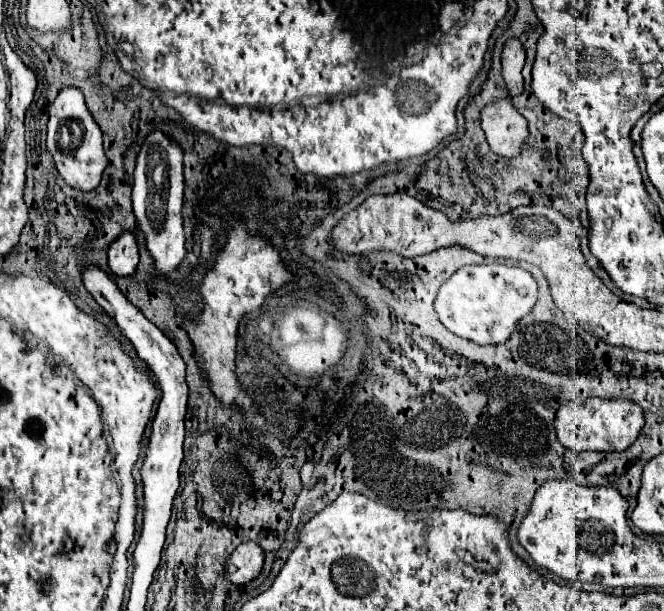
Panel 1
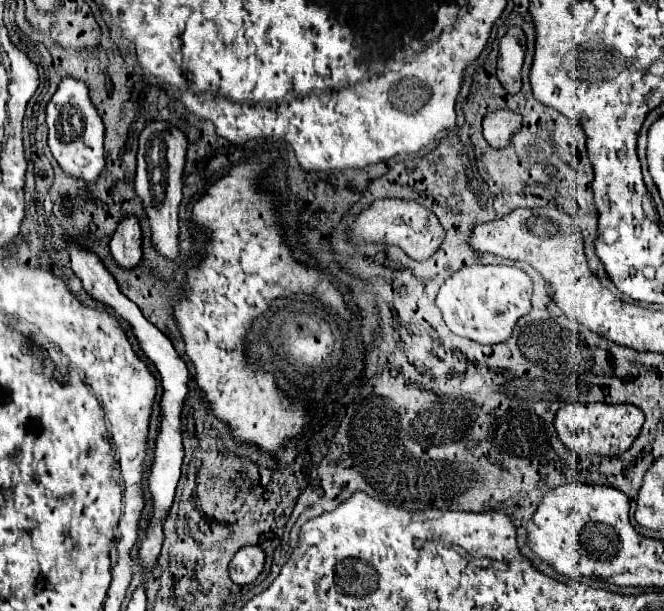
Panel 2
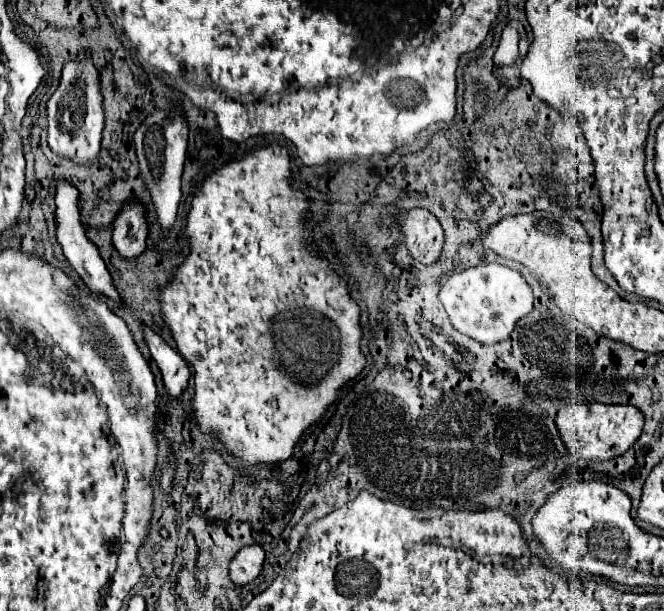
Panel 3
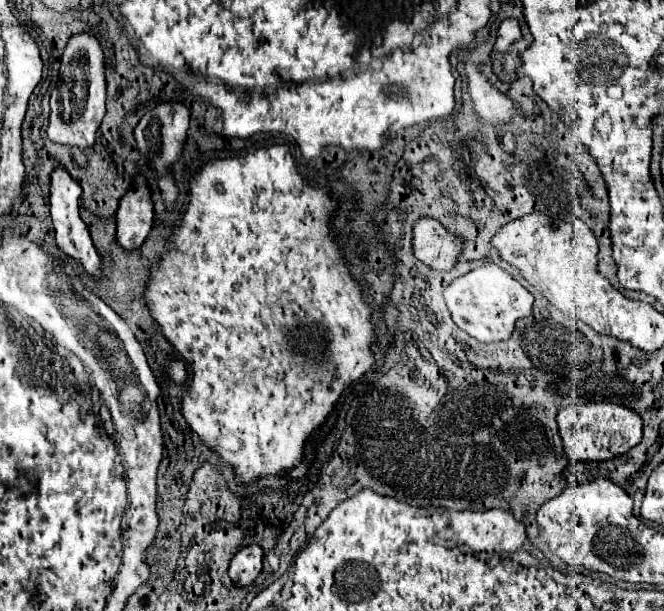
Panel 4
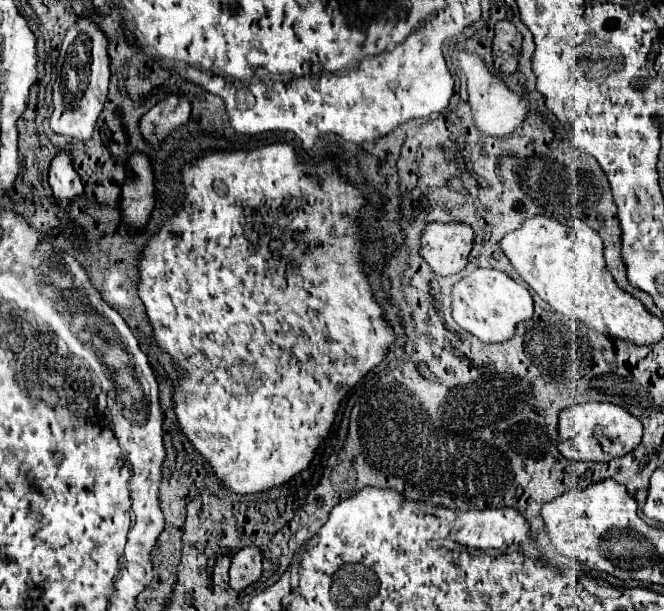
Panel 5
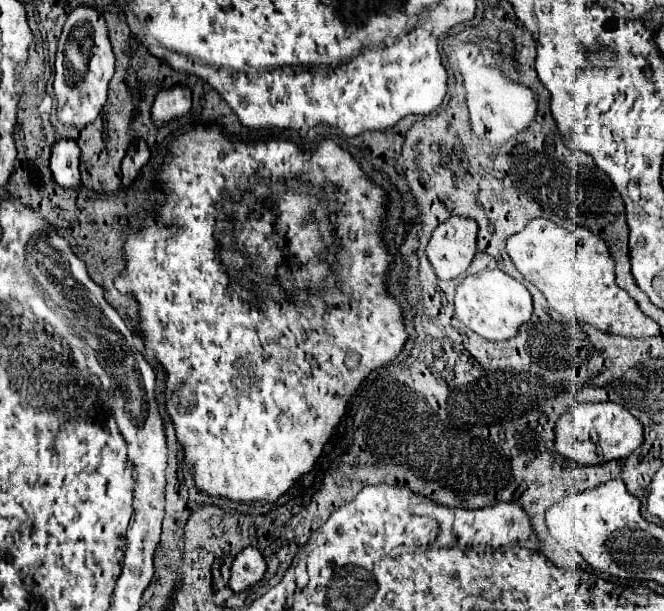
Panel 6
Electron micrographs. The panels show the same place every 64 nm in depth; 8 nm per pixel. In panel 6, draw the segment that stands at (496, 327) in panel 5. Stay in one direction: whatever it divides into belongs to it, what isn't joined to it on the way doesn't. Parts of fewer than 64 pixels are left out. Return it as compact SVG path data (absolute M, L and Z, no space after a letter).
M484 270L478 274L466 276L458 288L454 298L454 314L456 318L476 334L486 340L500 342L514 338L518 334L520 324L528 322L532 316L532 296L526 286L502 270Z

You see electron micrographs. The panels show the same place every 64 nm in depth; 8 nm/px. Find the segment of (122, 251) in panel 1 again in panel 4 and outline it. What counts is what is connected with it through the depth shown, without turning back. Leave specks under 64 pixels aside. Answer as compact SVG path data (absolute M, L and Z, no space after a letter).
M136 178L134 188L120 200L116 212L116 242L124 250L136 250L152 230L152 200L146 178Z

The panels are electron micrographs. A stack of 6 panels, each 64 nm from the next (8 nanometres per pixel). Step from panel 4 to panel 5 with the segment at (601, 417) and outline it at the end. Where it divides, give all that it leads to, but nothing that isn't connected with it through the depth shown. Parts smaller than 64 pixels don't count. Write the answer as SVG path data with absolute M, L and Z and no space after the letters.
M586 402L586 404L576 404L570 406L566 410L560 412L558 416L558 434L560 434L560 442L558 442L558 450L568 458L568 460L594 460L594 462L606 462L618 456L624 456L628 452L632 452L640 440L642 440L642 422L632 416L628 410L624 410L622 406L616 404L606 404L606 402Z

